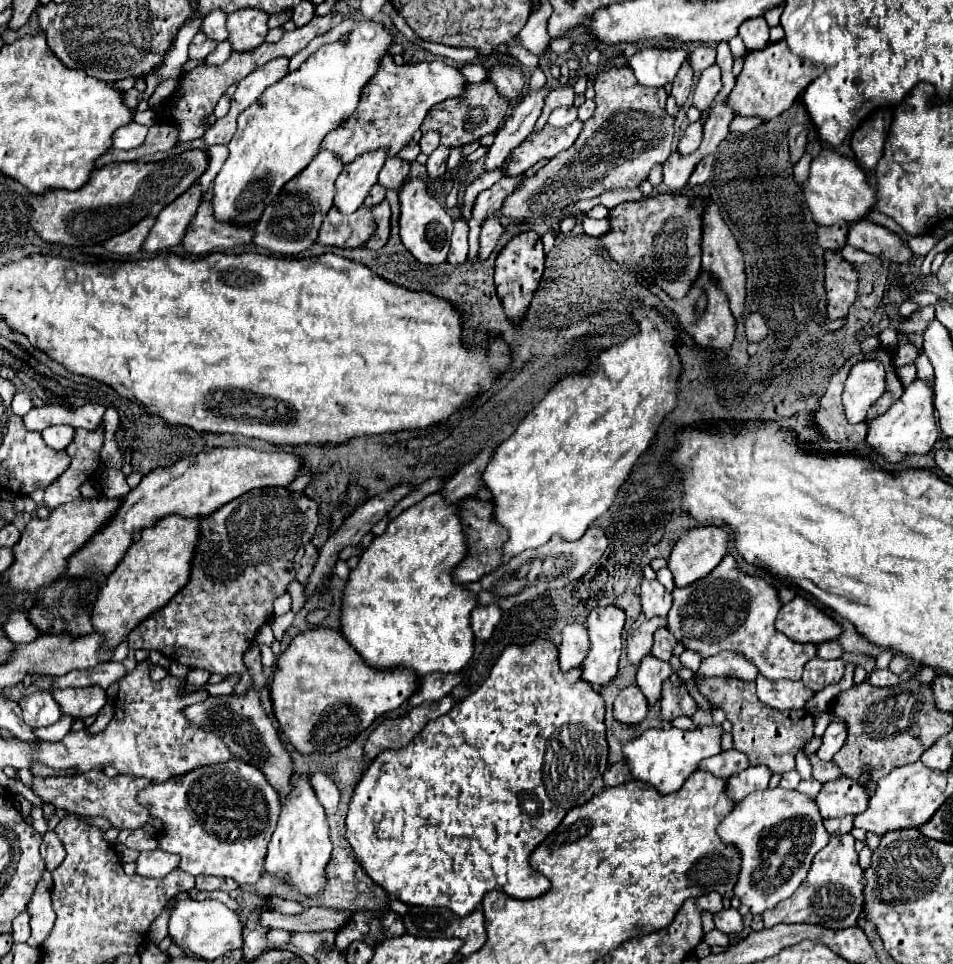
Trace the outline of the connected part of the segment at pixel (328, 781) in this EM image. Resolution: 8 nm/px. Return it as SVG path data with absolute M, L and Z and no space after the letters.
M315 773L311 779L309 779L319 803L323 805L325 813L327 815L333 815L337 811L337 803L339 803L339 791L333 783L333 779L329 775L323 775L323 773Z

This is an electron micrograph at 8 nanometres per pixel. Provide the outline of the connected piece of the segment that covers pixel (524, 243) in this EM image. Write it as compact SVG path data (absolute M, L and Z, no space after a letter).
M523 231L519 235L515 235L497 255L495 259L495 285L497 285L497 293L503 299L503 307L507 317L517 323L529 303L531 303L531 295L537 289L537 283L541 279L543 273L543 263L545 263L545 253L543 253L543 243L541 237L535 231Z

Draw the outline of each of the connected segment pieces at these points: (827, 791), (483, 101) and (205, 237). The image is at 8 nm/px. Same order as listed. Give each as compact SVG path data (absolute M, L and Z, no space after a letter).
M849 777L841 781L825 783L815 799L823 819L859 815L867 809L867 801L869 801L869 795L865 793L865 787L851 781Z
M469 83L467 91L463 91L463 99L447 99L439 105L435 105L425 121L421 123L421 133L437 131L441 135L441 145L445 147L463 147L467 143L473 143L481 139L487 133L493 133L499 129L507 117L507 101L499 97L495 91L495 85L491 83Z
M207 189L207 195L201 199L195 219L189 223L185 237L181 239L185 253L187 255L203 255L203 253L209 253L215 249L249 245L251 235L253 235L251 227L235 227L231 223L215 221L209 197L211 197L211 191Z

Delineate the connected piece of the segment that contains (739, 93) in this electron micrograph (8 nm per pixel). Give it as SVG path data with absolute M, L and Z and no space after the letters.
M785 39L777 43L769 43L761 51L751 51L745 57L743 71L739 73L733 91L729 93L727 105L735 111L735 115L741 117L757 117L757 119L773 119L781 115L785 109L791 107L791 103L797 99L797 95L815 79L823 69L809 59L803 59L795 55Z

